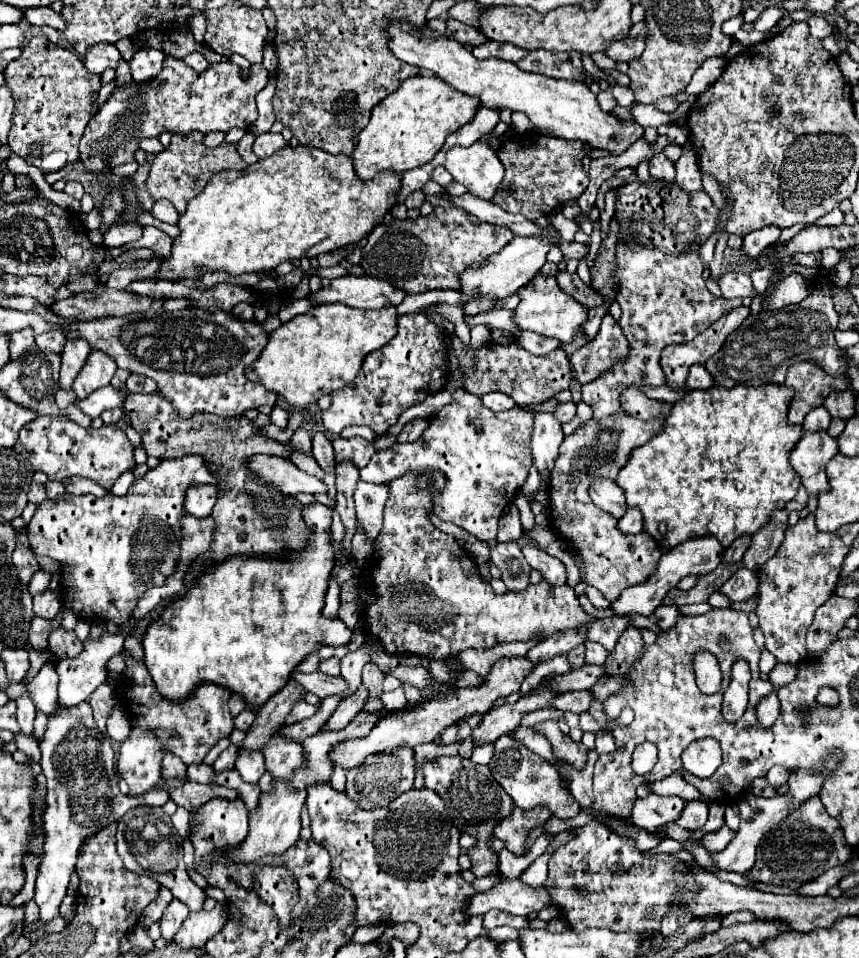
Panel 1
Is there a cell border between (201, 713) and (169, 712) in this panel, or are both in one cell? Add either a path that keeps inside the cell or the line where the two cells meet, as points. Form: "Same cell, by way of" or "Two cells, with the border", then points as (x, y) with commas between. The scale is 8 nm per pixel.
Same cell, by way of (183, 722)

